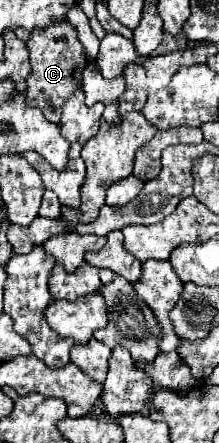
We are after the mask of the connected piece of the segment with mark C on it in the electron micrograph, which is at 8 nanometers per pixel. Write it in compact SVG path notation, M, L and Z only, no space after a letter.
M60 20L50 28L34 30L26 44L30 50L32 64L32 74L26 82L26 104L40 108L50 122L58 124L62 118L62 104L70 98L70 94L74 94L82 86L82 72L88 64L86 50L78 40L76 28L68 20Z

